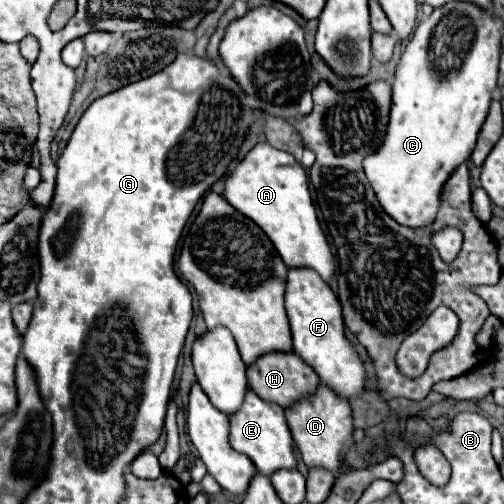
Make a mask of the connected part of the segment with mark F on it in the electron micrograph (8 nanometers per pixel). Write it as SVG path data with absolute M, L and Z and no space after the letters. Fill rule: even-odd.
M289 268L285 286L285 310L291 324L293 352L299 354L321 378L321 384L333 392L349 398L359 396L365 384L365 370L361 358L351 348L343 332L341 304L329 284L311 268Z

